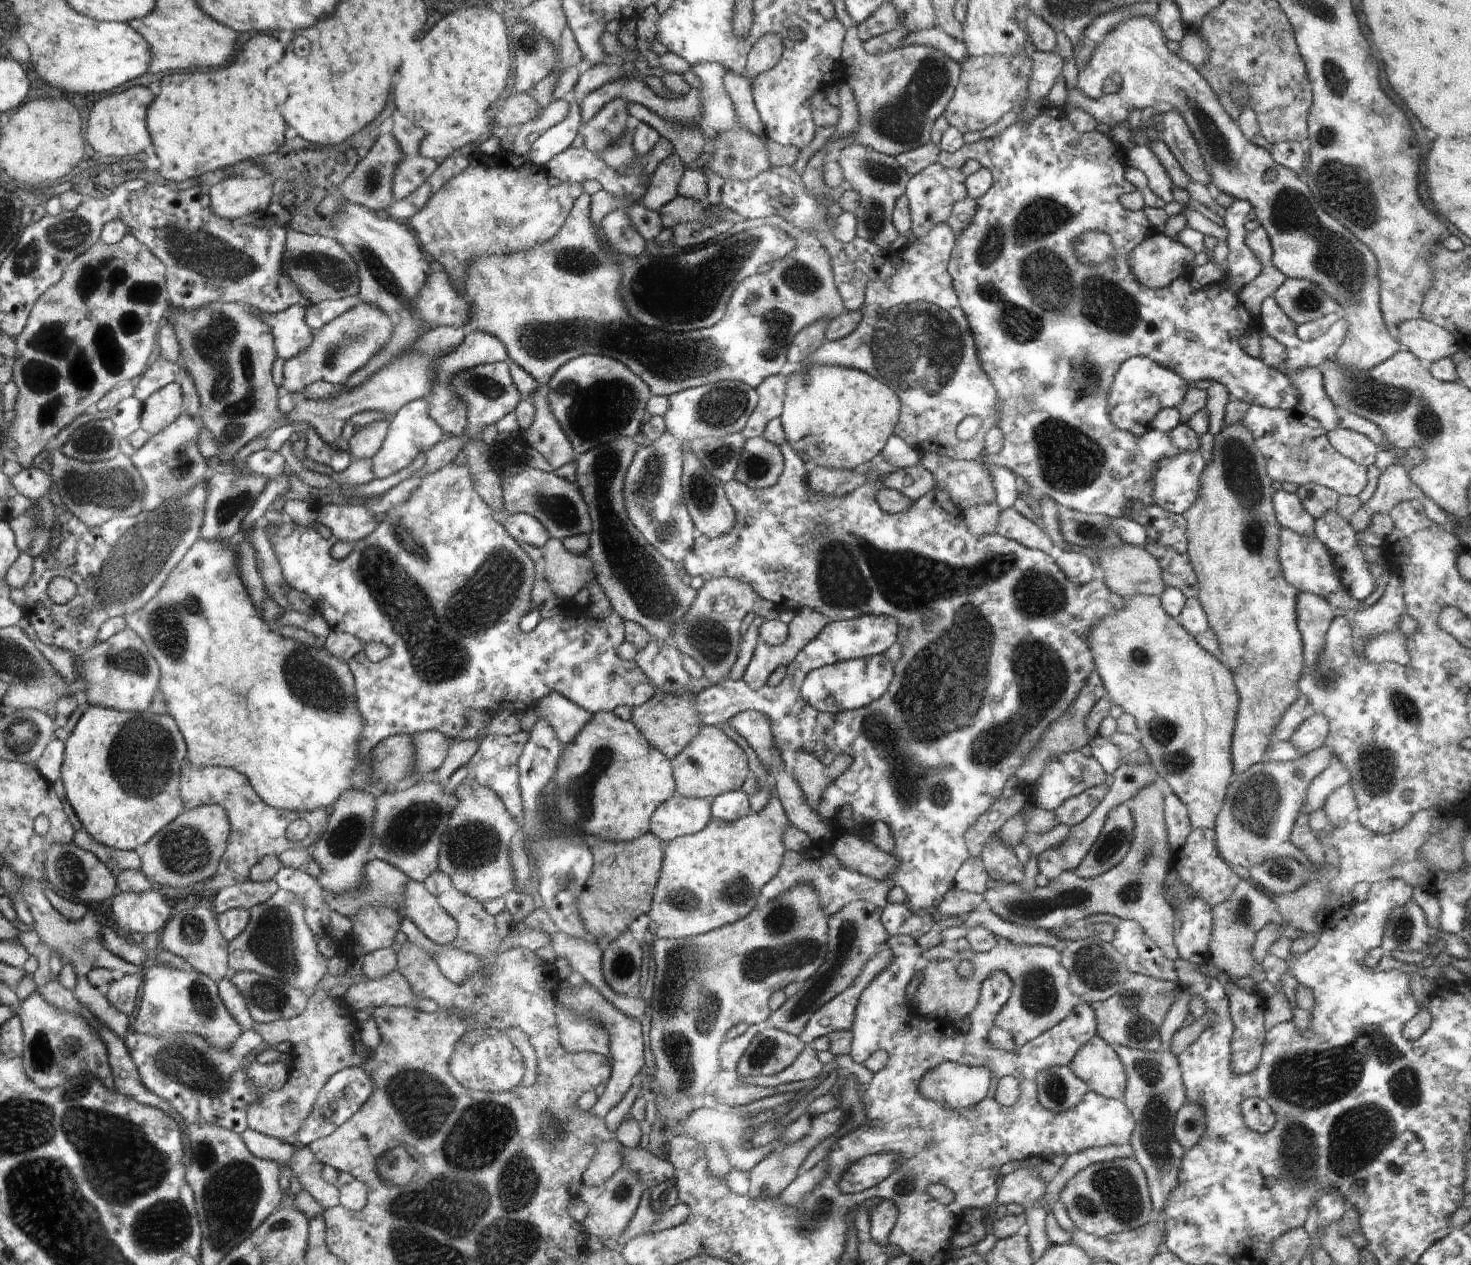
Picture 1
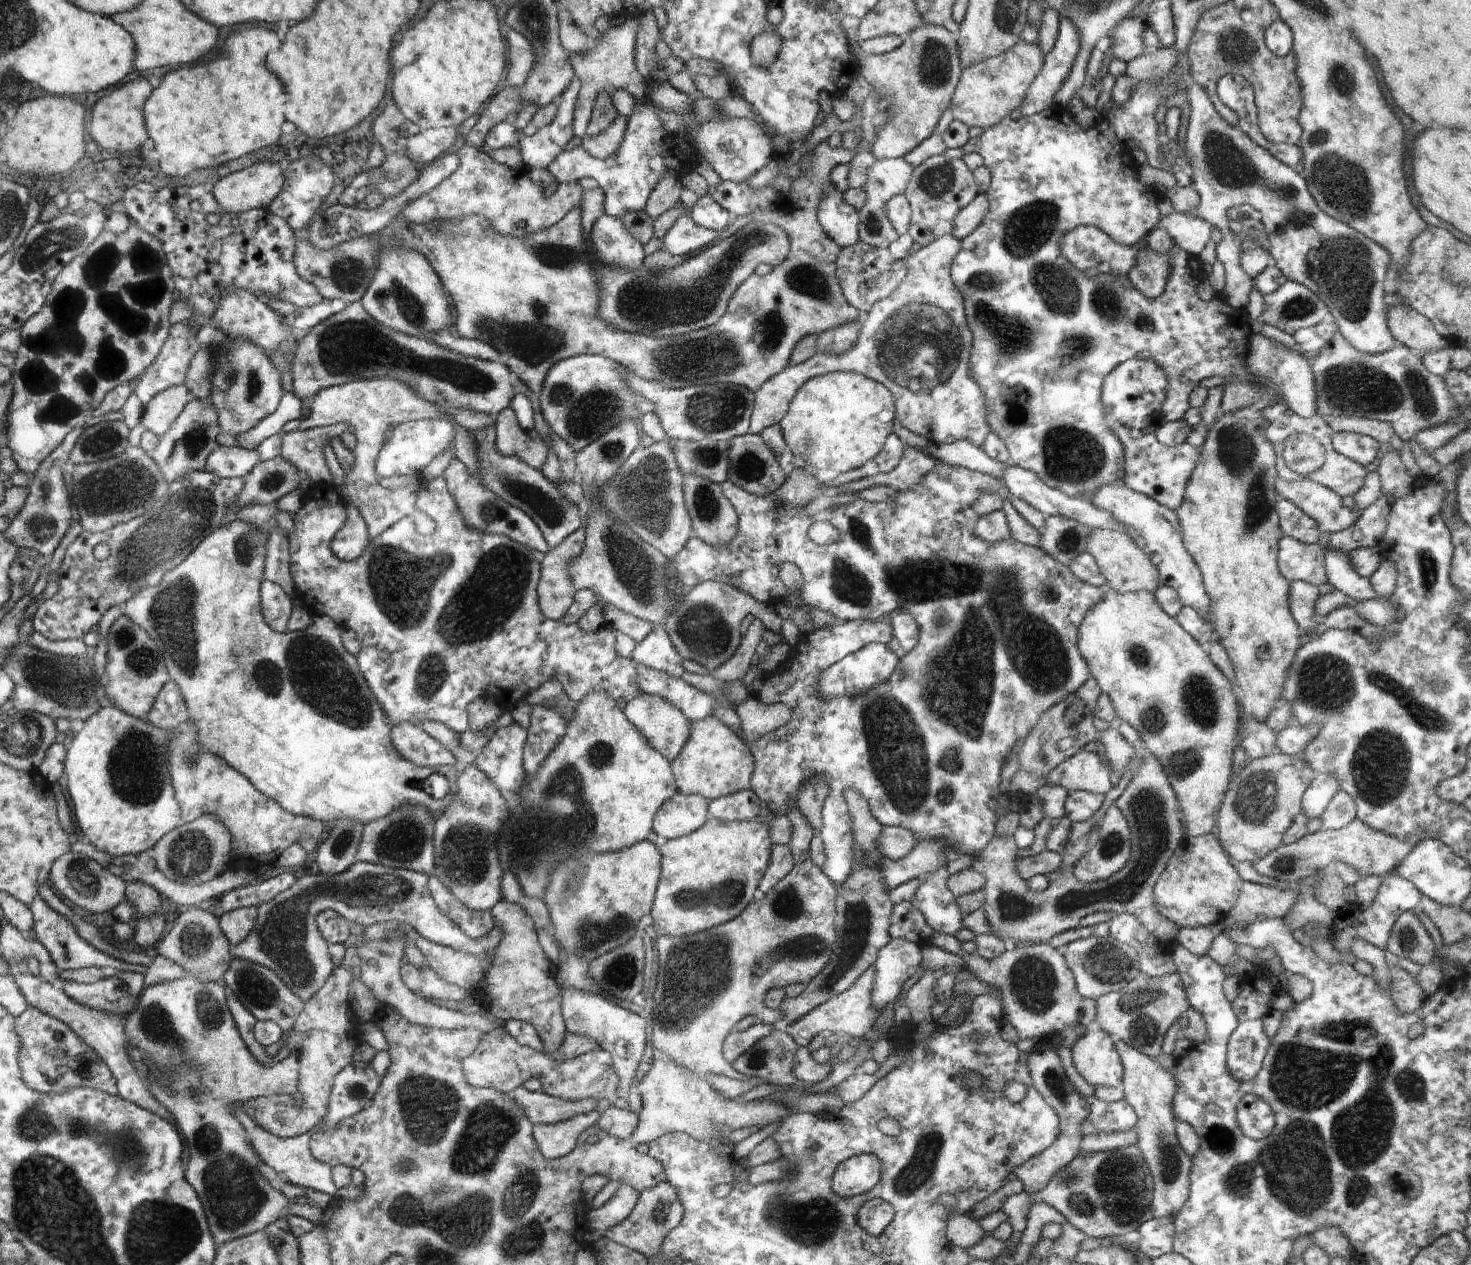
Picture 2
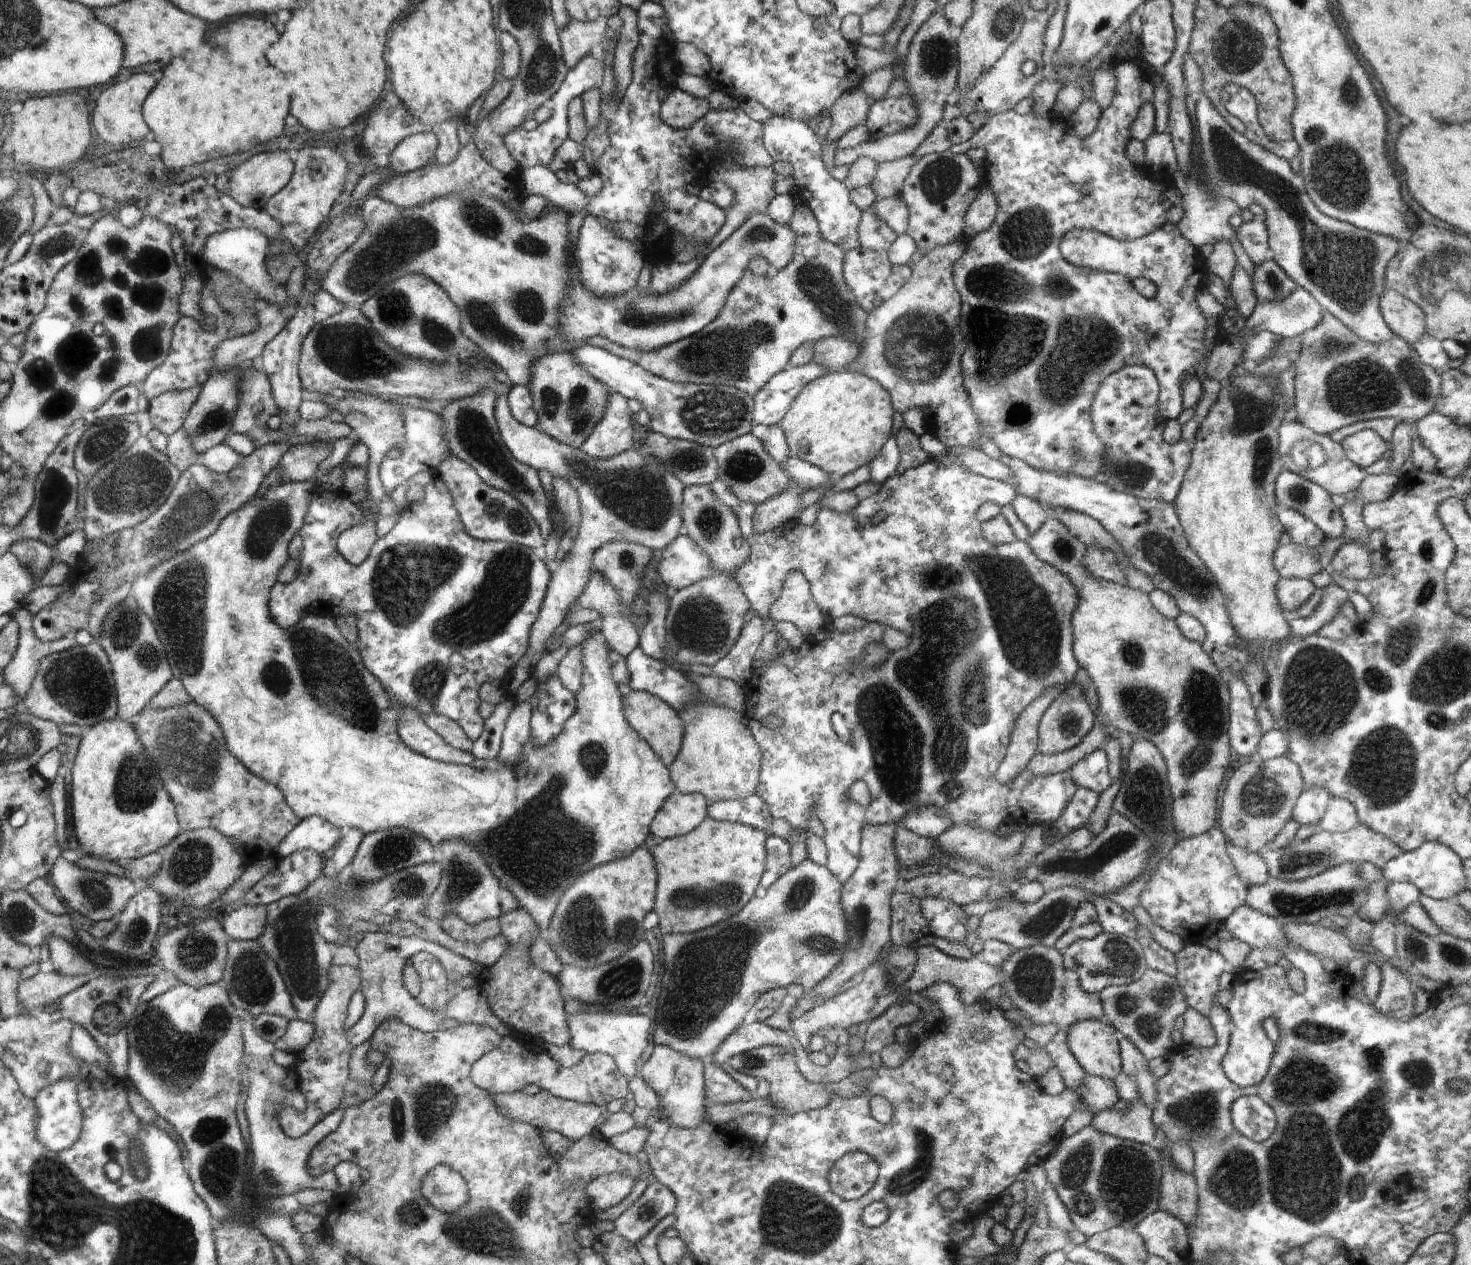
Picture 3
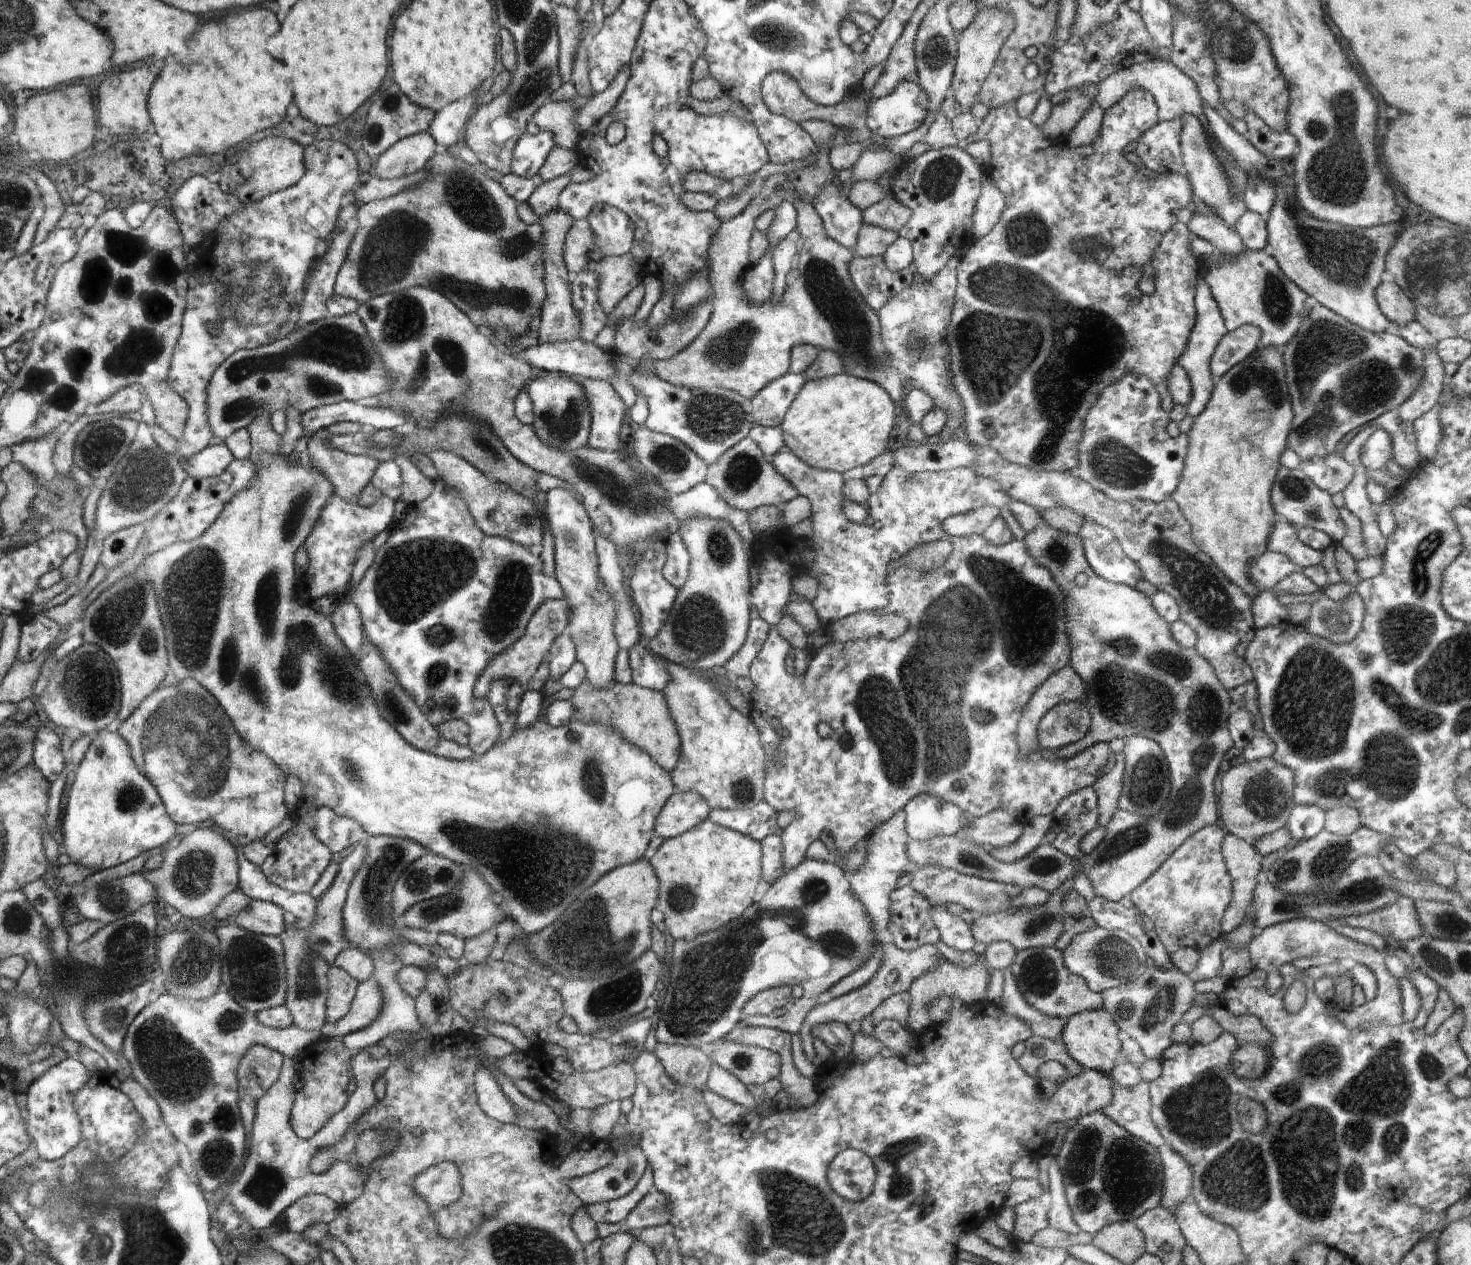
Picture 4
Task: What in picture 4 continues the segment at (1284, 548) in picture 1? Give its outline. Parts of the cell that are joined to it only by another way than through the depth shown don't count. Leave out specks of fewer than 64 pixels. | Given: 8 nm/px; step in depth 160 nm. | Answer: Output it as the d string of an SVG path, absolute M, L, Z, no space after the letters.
M1266 550L1250 566L1250 576L1259 592L1273 589L1274 584L1298 571L1298 566L1284 554Z

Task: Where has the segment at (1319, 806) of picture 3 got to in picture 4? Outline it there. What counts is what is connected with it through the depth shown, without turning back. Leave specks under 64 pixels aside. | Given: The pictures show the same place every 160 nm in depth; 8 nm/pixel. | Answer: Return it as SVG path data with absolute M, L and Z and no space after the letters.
M1294 805L1286 827L1298 841L1309 840L1325 829L1325 812L1312 805Z

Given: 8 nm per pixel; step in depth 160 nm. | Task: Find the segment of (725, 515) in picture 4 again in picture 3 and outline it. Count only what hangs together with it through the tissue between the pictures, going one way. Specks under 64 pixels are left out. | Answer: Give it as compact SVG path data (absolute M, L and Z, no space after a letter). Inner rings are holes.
M928 432L919 437L919 442L921 448L931 458L928 462L922 464L922 466L910 468L903 474L898 475L897 469L900 463L900 450L897 446L895 436L891 435L889 440L886 440L882 450L880 450L880 454L868 465L871 481L880 485L880 490L876 494L872 494L870 498L866 498L860 502L859 506L856 506L852 512L840 513L830 510L830 508L822 508L822 510L818 512L815 521L816 524L814 524L813 527L808 527L804 524L800 524L800 522L796 520L791 520L788 523L782 524L779 528L774 528L774 530L758 532L758 530L754 528L756 504L744 502L744 500L740 500L738 496L734 496L732 490L730 490L722 480L717 479L716 482L709 485L710 488L713 489L714 494L718 496L718 500L734 512L742 536L745 541L750 544L750 556L748 556L748 560L740 566L739 570L734 570L732 576L734 576L734 580L736 580L740 588L742 588L746 599L751 602L753 613L760 614L762 617L768 615L770 604L774 603L780 597L786 576L794 570L802 572L805 580L809 583L812 598L814 598L814 602L816 602L816 605L820 608L823 617L831 616L834 619L836 617L852 615L858 616L858 618L862 618L868 622L864 628L854 630L854 632L828 631L828 638L826 638L827 631L822 628L815 636L806 637L800 649L797 650L798 660L796 660L796 666L792 666L792 668L783 666L777 660L772 660L768 666L762 666L760 667L762 668L761 670L756 670L760 668L756 666L756 661L753 663L754 674L752 674L752 678L748 680L744 694L747 699L747 704L750 706L749 709L747 709L746 706L745 715L748 719L752 736L754 740L756 740L756 744L758 744L758 748L762 754L756 795L768 806L773 818L778 817L788 820L788 823L792 826L792 834L790 834L788 841L778 836L768 834L765 844L765 870L758 887L755 889L755 897L764 897L766 892L786 874L788 870L793 868L791 864L791 843L794 842L794 840L798 840L800 830L806 833L807 837L810 835L808 830L808 818L810 818L811 815L816 816L826 829L826 834L823 838L827 849L826 868L830 870L830 874L834 876L838 882L844 885L850 879L850 876L854 874L854 870L856 870L858 862L860 861L861 835L864 824L890 825L902 823L906 829L914 832L917 836L935 841L940 837L940 834L943 834L948 828L955 826L972 826L972 828L978 828L978 830L984 830L984 832L992 832L992 830L996 831L1000 825L1007 821L1018 824L1020 829L1039 824L1051 825L1060 818L1062 810L1066 808L1068 802L1070 802L1079 787L1089 789L1100 795L1114 782L1112 778L1110 778L1110 774L1108 774L1108 760L1103 749L1096 750L1088 754L1085 758L1082 758L1082 760L1078 760L1078 762L1066 772L1034 776L1032 772L1028 772L1028 770L1025 769L1020 776L1012 778L1012 782L1000 784L1000 782L996 780L996 770L1002 763L1002 760L1004 760L1018 716L1021 716L1022 712L1024 712L1032 702L1038 700L1048 688L1070 685L1076 678L1078 670L1080 670L1080 666L1073 654L1071 620L1072 614L1074 610L1076 610L1078 602L1080 602L1080 598L1078 597L1078 590L1074 588L1074 584L1070 582L1070 578L1064 576L1062 572L1059 572L1056 568L1050 566L1050 564L1039 560L1027 542L1015 541L1008 544L991 544L982 536L981 525L978 523L978 520L976 520L978 508L980 508L984 502L994 502L994 504L998 504L1000 507L1011 505L1012 500L1017 496L1017 491L1014 489L1014 486L1010 486L1006 481L979 476L978 474L974 474L970 468L953 462L950 459L953 448L943 444L938 438L935 438ZM896 614L900 614L896 624L908 624L912 626L913 633L910 635L909 644L906 648L889 651L882 643L884 633L883 626L888 625L888 622L890 622L886 616L896 616ZM835 712L840 713L847 722L848 730L850 731L850 738L847 742L841 740L840 736L836 734L836 730L834 730L832 715ZM770 714L780 716L780 718L782 718L782 726L770 728L766 726L764 722L759 721L760 718L770 716ZM857 781L864 782L868 788L871 801L866 808L858 807L849 800L848 788Z

